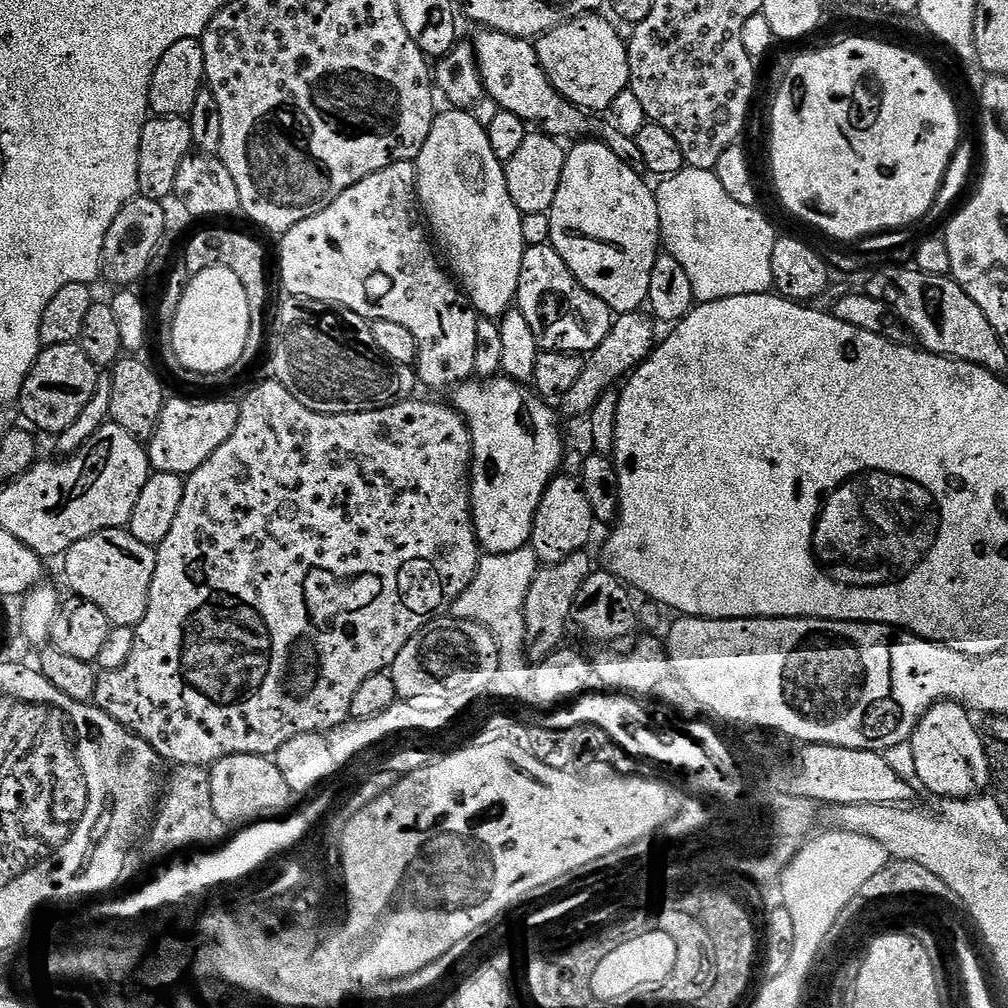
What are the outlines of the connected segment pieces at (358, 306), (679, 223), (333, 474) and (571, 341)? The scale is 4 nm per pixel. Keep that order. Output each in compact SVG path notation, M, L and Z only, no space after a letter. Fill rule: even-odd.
M410 160L394 162L386 166L386 170L362 178L362 182L334 198L326 210L298 222L298 226L279 237L280 284L288 296L330 302L369 322L398 322L406 326L406 330L448 330L448 320L454 316L478 313L442 264L440 269L432 253L429 233L426 228L424 233L423 227L422 209L416 194L416 165Z
M686 166L673 176L663 177L657 184L660 185L655 185L654 191L660 219L660 242L663 251L675 258L682 270L686 270L690 278L690 290L694 290L694 301L705 304L722 298L738 298L742 294L773 291L772 259L778 231L760 213L759 207L751 208L742 206L742 202L734 202L734 198L722 190L722 182L718 182L713 170Z
M268 378L268 381L266 381L266 382L265 382L265 384L260 384L260 385L258 385L258 386L257 386L257 388L252 388L252 389L250 389L250 390L249 390L249 392L248 392L248 397L246 397L246 398L245 398L245 400L243 400L243 399L241 399L241 400L240 400L240 401L239 401L239 405L240 405L240 413L239 413L239 414L238 414L238 426L234 426L234 434L230 434L230 438L226 438L226 442L222 442L222 446L218 446L218 450L214 450L214 454L210 454L210 458L206 458L206 462L202 462L202 466L198 466L198 470L194 470L194 471L193 471L193 472L192 472L192 473L190 473L190 475L189 475L189 476L187 476L187 478L186 478L186 479L185 479L185 482L184 482L184 493L183 493L183 494L182 494L182 506L178 506L178 518L174 518L174 526L170 526L170 534L166 534L166 538L165 538L165 539L164 539L164 541L163 541L163 542L162 542L162 543L160 543L160 545L158 545L158 547L157 547L157 548L156 548L156 569L155 569L155 570L154 570L154 582L150 582L150 602L149 602L149 603L148 603L148 605L147 605L147 606L146 606L146 618L142 618L142 622L141 622L141 623L140 623L140 624L137 624L137 625L136 625L136 627L135 627L135 629L136 629L136 637L135 637L135 638L134 638L134 651L132 651L132 653L130 653L130 658L126 658L126 666L122 666L122 667L121 667L121 668L119 668L119 669L118 669L118 670L110 670L110 671L109 671L109 672L100 672L100 673L99 673L99 675L97 675L97 678L96 678L96 699L95 699L95 701L94 701L94 703L95 703L95 705L96 705L96 707L98 707L98 708L101 708L101 709L102 709L102 710L103 710L103 711L104 711L104 713L106 713L106 715L107 715L107 716L109 716L109 717L110 717L110 718L114 718L114 719L115 719L115 720L116 720L116 721L117 721L117 722L119 722L119 724L120 724L120 725L122 725L122 727L124 727L124 728L127 728L127 729L128 729L128 731L129 731L129 732L132 732L132 733L133 733L133 734L135 734L135 736L141 736L141 738L143 738L143 740L144 740L144 741L146 741L146 742L147 742L147 743L148 743L148 744L149 744L149 746L150 746L150 747L151 747L151 748L152 748L152 750L153 750L153 753L155 753L155 755L156 755L156 756L157 756L157 757L158 757L158 756L159 756L159 755L160 755L160 756L161 756L161 758L162 758L162 759L164 759L164 760L169 760L169 762L170 762L170 763L172 763L172 766L194 766L194 767L195 767L195 768L208 768L208 767L209 767L209 766L211 766L211 765L214 765L214 764L217 764L217 762L218 762L218 761L220 761L220 760L221 760L221 759L222 759L222 758L226 758L226 757L227 757L227 756L237 756L237 755L238 755L238 754L254 754L254 755L255 755L255 756L266 756L266 757L269 757L269 758L272 758L272 757L275 757L275 754L276 754L276 751L277 751L277 750L278 750L278 749L280 749L280 748L281 748L281 747L282 747L282 746L286 746L286 742L290 742L290 738L298 738L298 734L310 734L310 733L311 733L311 732L312 732L312 731L310 731L310 730L309 730L309 728L296 728L296 688L292 688L292 684L284 684L284 680L285 680L285 678L287 678L287 676L290 676L290 674L292 674L292 672L338 672L338 670L354 670L354 662L362 662L362 670L364 670L364 672L366 672L366 678L370 678L370 677L371 677L371 676L373 676L373 675L374 675L374 674L378 674L378 673L379 673L379 672L388 672L388 671L389 671L389 669L391 669L391 667L392 667L392 663L394 663L394 661L396 661L396 659L397 659L397 658L398 658L398 654L399 654L399 653L400 653L400 651L401 651L401 650L402 650L402 646L406 646L406 642L410 642L410 638L414 638L414 634L418 634L418 630L422 630L422 626L423 626L423 625L424 625L424 624L428 624L428 623L430 623L430 622L431 622L431 621L432 621L432 620L433 620L433 619L434 619L434 617L435 617L435 616L436 616L436 615L437 615L437 613L439 613L439 612L440 612L440 611L441 611L441 609L440 609L440 610L439 610L439 608L440 608L440 607L442 607L442 606L443 606L443 604L444 604L444 607L445 607L445 606L448 606L448 605L451 605L451 603L452 603L452 601L453 601L453 600L456 600L456 599L457 599L457 598L458 598L458 597L460 597L460 595L462 595L462 593L463 593L463 592L464 592L464 591L465 591L465 590L466 590L466 586L470 586L470 582L471 582L471 581L472 581L472 579L473 579L473 578L474 578L474 574L475 574L475 573L476 573L476 565L477 565L477 564L479 564L479 562L480 562L480 558L481 558L481 555L482 555L482 549L481 549L481 546L480 546L480 543L478 543L478 542L477 542L477 541L476 541L476 531L475 531L475 530L474 530L474 526L473 526L473 525L472 525L472 494L471 494L471 491L470 491L470 469L471 469L471 466L472 466L472 435L470 435L470 433L469 433L469 432L468 432L468 422L467 422L467 420L465 420L465 419L464 419L464 417L463 417L463 416L461 416L461 415L460 415L460 413L459 413L459 412L457 412L457 411L456 411L456 409L455 409L455 407L452 407L452 406L449 406L449 405L448 405L448 404L447 404L447 403L445 403L445 404L446 404L446 405L444 405L444 404L435 404L435 402L434 402L434 401L432 401L432 400L419 400L419 398L413 398L413 399L411 399L411 400L400 400L400 401L399 401L399 402L397 402L397 403L394 403L394 404L392 404L392 405L391 405L391 406L390 406L390 407L389 407L389 408L379 408L379 409L378 409L378 410L370 410L370 411L369 411L369 412L351 412L351 413L350 413L350 414L318 414L318 413L317 413L317 412L315 412L315 411L314 411L314 410L310 410L310 409L309 409L309 408L307 408L307 407L306 407L306 406L302 406L302 402L298 402L298 398L294 398L294 394L290 394L290 390L289 390L289 389L288 389L288 388L287 388L287 387L286 387L286 386L282 386L282 385L281 385L281 384L279 384L279 383L278 383L278 382L277 382L277 380L275 380L275 379L274 379L274 378Z
M547 243L532 244L530 250L534 253L534 304L519 304L518 307L526 322L530 322L534 338L538 338L541 349L549 352L593 352L612 329L612 309L577 282L566 262L562 262L560 255L551 251Z

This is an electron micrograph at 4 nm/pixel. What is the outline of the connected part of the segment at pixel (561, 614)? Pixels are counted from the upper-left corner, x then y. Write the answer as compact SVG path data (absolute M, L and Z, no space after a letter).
M587 551L570 554L570 558L562 558L557 564L545 564L534 574L534 582L530 582L530 590L526 594L524 617L526 618L526 638L524 652L529 661L545 660L549 654L565 643L564 631L570 628L574 594L582 582L594 571L594 560L588 557Z

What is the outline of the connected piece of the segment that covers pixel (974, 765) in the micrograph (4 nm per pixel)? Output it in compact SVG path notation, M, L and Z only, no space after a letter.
M939 700L932 704L918 722L910 743L916 780L921 789L924 787L947 801L966 799L983 793L987 784L989 787L990 767L985 737L974 723L969 709L953 700Z

